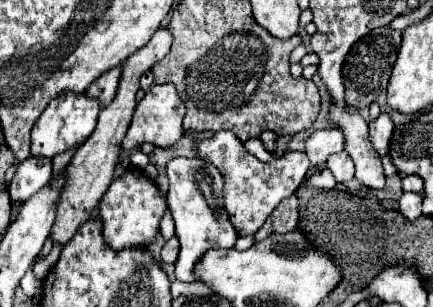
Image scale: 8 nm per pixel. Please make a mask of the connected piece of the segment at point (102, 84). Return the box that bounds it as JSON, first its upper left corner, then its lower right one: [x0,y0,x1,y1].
[87,65,121,107]

